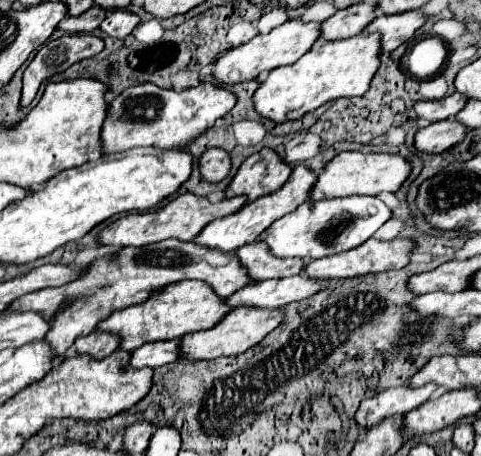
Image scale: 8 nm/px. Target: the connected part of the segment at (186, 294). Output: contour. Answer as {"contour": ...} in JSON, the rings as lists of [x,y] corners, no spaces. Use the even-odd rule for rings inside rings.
{"contour":[[[181,281],[175,285],[169,285],[163,293],[151,297],[149,301],[141,305],[133,305],[121,311],[113,311],[107,319],[103,319],[97,329],[101,331],[113,331],[121,335],[121,349],[133,351],[149,341],[167,341],[167,339],[181,339],[187,333],[195,333],[201,329],[211,329],[229,313],[229,305],[225,305],[225,299],[217,297],[213,289],[209,289],[203,281]]]}

